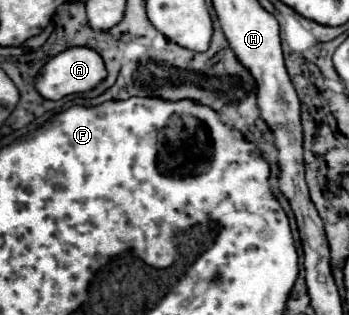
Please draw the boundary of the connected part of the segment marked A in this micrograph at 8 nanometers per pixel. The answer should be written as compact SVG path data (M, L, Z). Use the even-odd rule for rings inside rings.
M71 47L59 55L55 55L37 75L35 87L45 99L61 99L73 93L87 93L95 89L105 79L105 63L101 55L89 47Z

